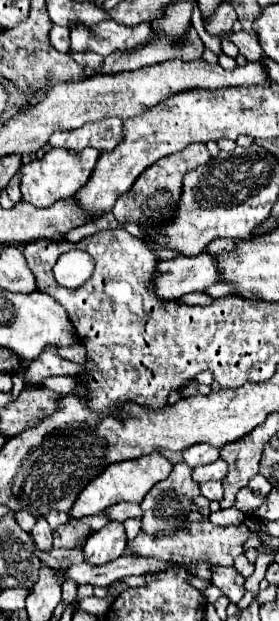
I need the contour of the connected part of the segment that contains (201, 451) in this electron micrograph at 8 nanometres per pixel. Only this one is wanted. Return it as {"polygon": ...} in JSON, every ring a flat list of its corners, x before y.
{"polygon":[[190,446,188,450,184,450,184,462,190,468,202,466,202,464,210,464,218,460,220,450,216,450,214,446]]}

